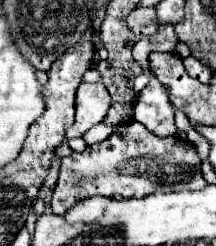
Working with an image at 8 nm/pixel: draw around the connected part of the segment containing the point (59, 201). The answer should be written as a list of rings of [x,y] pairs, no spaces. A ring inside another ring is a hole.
[[[138,121],[122,123],[114,129],[114,133],[104,139],[102,143],[94,143],[86,147],[84,151],[62,157],[60,165],[60,177],[52,195],[52,211],[56,215],[64,215],[70,211],[78,201],[84,201],[94,195],[114,197],[120,195],[124,199],[140,199],[154,191],[174,191],[174,167],[188,167],[186,173],[192,173],[198,169],[198,161],[190,161],[190,155],[196,155],[192,151],[192,143],[178,137],[166,137],[160,139],[152,135],[144,125]],[[164,169],[172,169],[172,177],[164,181]]]

